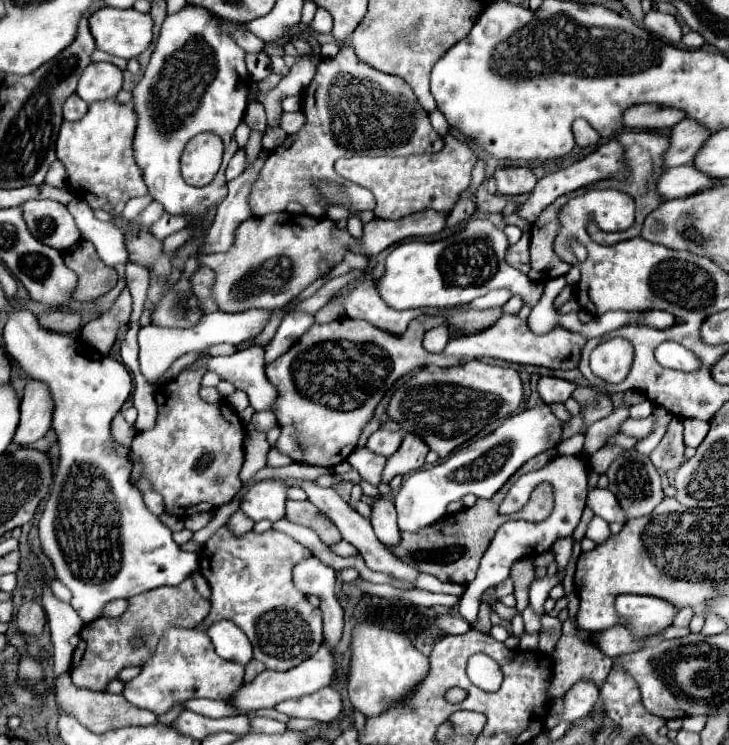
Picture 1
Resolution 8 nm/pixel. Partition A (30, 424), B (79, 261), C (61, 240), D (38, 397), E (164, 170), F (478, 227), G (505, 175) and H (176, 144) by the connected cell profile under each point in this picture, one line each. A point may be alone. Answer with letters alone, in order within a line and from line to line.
A D
B
C
E H
F
G

